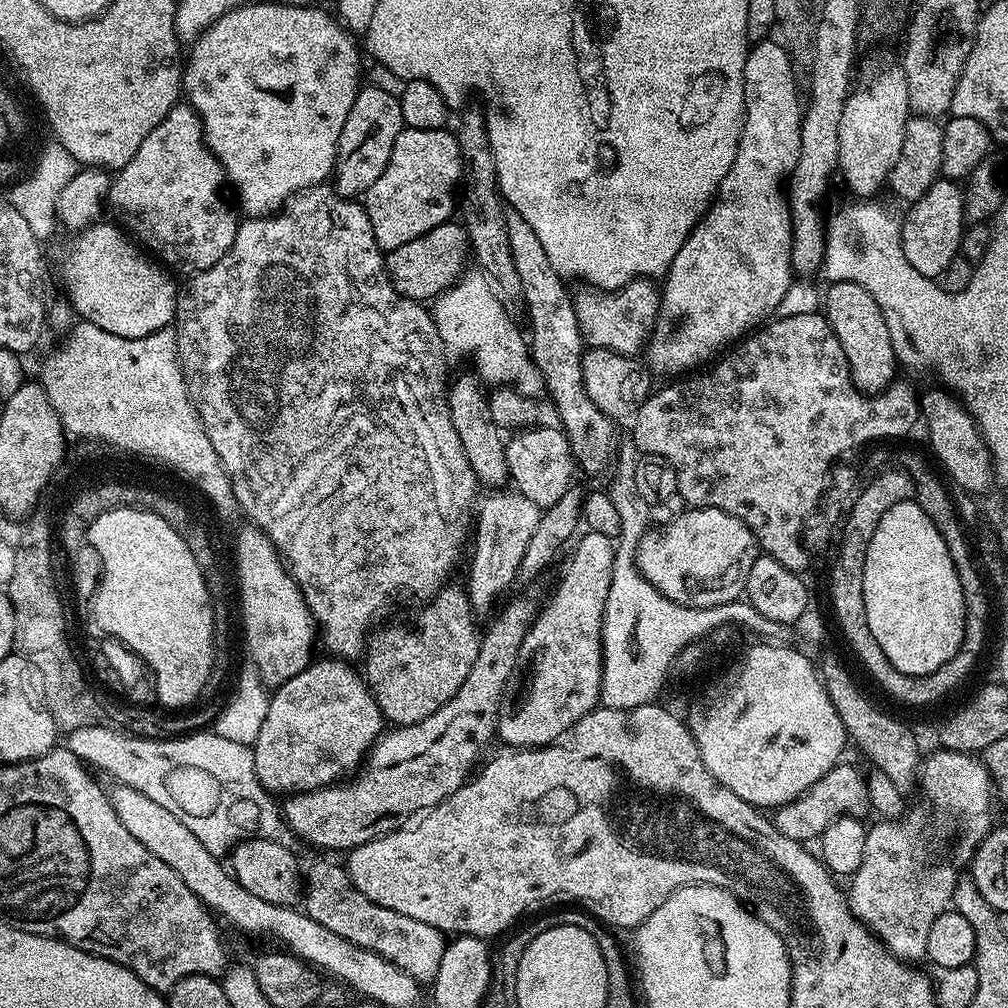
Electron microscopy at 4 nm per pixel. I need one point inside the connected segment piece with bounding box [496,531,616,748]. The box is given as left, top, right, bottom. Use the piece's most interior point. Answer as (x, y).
(563, 650)

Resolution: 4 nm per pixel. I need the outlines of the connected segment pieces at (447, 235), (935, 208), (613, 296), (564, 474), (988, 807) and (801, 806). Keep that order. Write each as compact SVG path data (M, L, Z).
M449 222L434 226L434 230L414 238L414 242L406 242L393 252L387 253L384 265L390 282L394 290L398 290L398 294L411 300L432 302L443 292L447 292L464 275L466 271L464 263L467 260L470 260L468 232L463 223Z
M938 179L930 186L930 190L926 190L917 200L911 201L909 208L912 209L902 216L900 225L902 250L906 254L906 262L910 262L910 266L914 266L914 270L918 270L918 274L926 278L939 278L946 270L946 266L950 266L950 262L954 262L954 258L960 255L960 240L966 227L963 187L954 180Z
M641 278L632 280L626 286L614 288L611 290L601 290L591 286L581 287L581 292L575 293L573 304L574 310L578 316L578 326L580 333L588 348L605 348L608 351L617 352L619 355L629 358L635 357L635 352L647 345L650 337L653 335L652 327L656 324L656 315L659 317L662 312L662 292L659 287L656 288L651 279Z
M528 426L523 430L513 431L507 437L505 452L511 487L543 510L554 506L554 502L558 502L558 498L562 498L562 494L573 487L572 471L575 473L578 465L572 458L572 447L564 431L556 426L540 427Z
M935 751L923 757L918 769L918 788L921 792L916 805L913 808L911 805L902 818L884 818L879 821L881 824L868 828L862 866L858 866L850 878L849 884L852 885L846 888L850 911L868 925L868 931L893 956L905 962L920 962L916 960L923 961L927 957L926 938L929 937L930 926L938 914L949 911L952 902L958 875L956 860L971 861L976 848L994 827L994 785L983 759L970 752Z
M841 762L831 768L821 780L814 782L798 798L791 800L789 804L782 804L771 813L772 825L778 830L778 834L786 834L786 838L807 842L815 840L824 831L832 820L840 816L863 817L864 811L869 811L868 782L865 773L859 772L852 764Z

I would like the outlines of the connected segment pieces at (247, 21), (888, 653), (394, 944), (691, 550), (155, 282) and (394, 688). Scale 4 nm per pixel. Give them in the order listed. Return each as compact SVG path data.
M244 4L231 8L222 18L218 18L203 32L200 37L191 41L186 59L182 64L182 92L186 102L198 114L204 131L204 141L208 149L216 156L216 160L224 167L227 183L236 187L236 196L240 199L239 211L245 217L270 216L279 212L284 203L298 192L312 188L315 184L323 184L333 175L336 166L338 138L342 134L342 126L346 122L346 114L350 114L350 106L354 106L354 98L362 87L360 81L360 48L356 45L357 37L349 32L331 11L323 12L320 8L303 8L300 4Z
M915 499L898 502L882 514L878 530L874 530L874 538L870 538L870 546L866 550L862 598L866 606L866 622L870 626L870 634L874 634L874 642L882 646L884 657L902 674L925 676L936 672L950 662L962 646L966 606L958 570L950 558L950 550L939 527L934 526L926 510L922 510Z
M320 860L317 864L307 865L306 875L302 880L302 910L318 926L326 926L326 930L334 930L338 938L346 938L356 948L365 948L382 958L389 960L394 966L406 970L410 978L421 982L431 982L438 974L438 962L442 962L445 933L434 926L426 926L426 922L418 922L418 918L406 918L406 914L398 914L398 910L386 910L386 906L378 906L359 892L348 876L347 867L335 864L332 860Z
M688 508L678 518L649 527L636 547L636 569L666 598L691 608L713 608L744 596L750 566L758 555L758 536L741 520L713 508Z
M97 222L89 228L77 231L64 261L60 264L61 270L64 271L63 295L73 313L81 321L98 326L110 334L118 334L122 338L142 338L169 327L176 319L178 295L177 285L172 285L173 277L159 263L149 259L115 223L104 223Z
M445 586L427 601L428 604L413 620L400 624L397 628L384 628L381 632L373 631L366 640L366 651L363 653L364 668L362 675L373 696L376 697L380 713L392 726L417 724L422 718L430 718L434 710L446 706L454 694L458 694L458 686L466 682L466 674L470 674L470 666L474 666L474 658L478 658L478 646L481 633L476 632L477 617L472 611L472 603L463 587Z

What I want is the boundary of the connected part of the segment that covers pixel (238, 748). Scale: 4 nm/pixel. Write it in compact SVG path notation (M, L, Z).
M107 723L82 726L82 730L67 733L66 746L89 769L97 773L105 772L108 776L117 776L115 779L119 783L146 794L146 798L158 802L158 806L166 806L166 810L177 816L182 826L186 826L186 830L190 830L190 834L194 834L194 838L198 838L198 842L202 842L202 846L206 846L210 854L217 858L227 857L237 842L249 838L281 842L289 839L290 829L284 822L281 809L258 782L251 747L230 742L213 730L177 736L175 740L149 740L142 736L130 736L116 726L108 727Z

